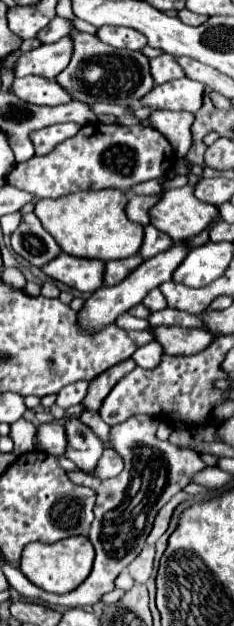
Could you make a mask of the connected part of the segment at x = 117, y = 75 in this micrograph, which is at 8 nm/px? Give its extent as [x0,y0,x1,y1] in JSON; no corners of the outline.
[56,29,154,107]

